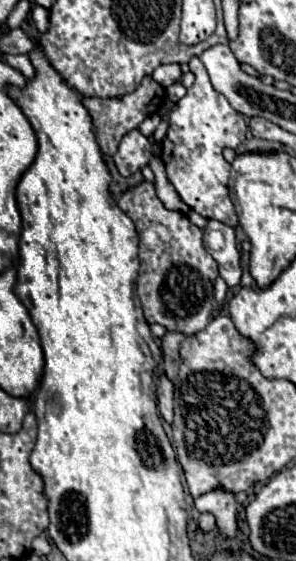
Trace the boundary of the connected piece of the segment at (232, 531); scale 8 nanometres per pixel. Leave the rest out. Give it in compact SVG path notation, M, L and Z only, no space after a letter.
M209 491L195 499L195 507L199 513L211 513L215 515L215 525L225 539L235 539L237 535L237 509L235 509L235 497L227 491Z

